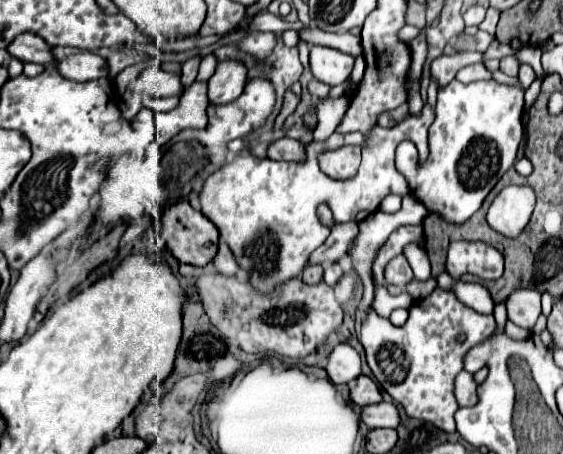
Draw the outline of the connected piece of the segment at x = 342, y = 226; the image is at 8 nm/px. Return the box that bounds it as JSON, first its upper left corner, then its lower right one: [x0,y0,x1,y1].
[309,204,357,263]

